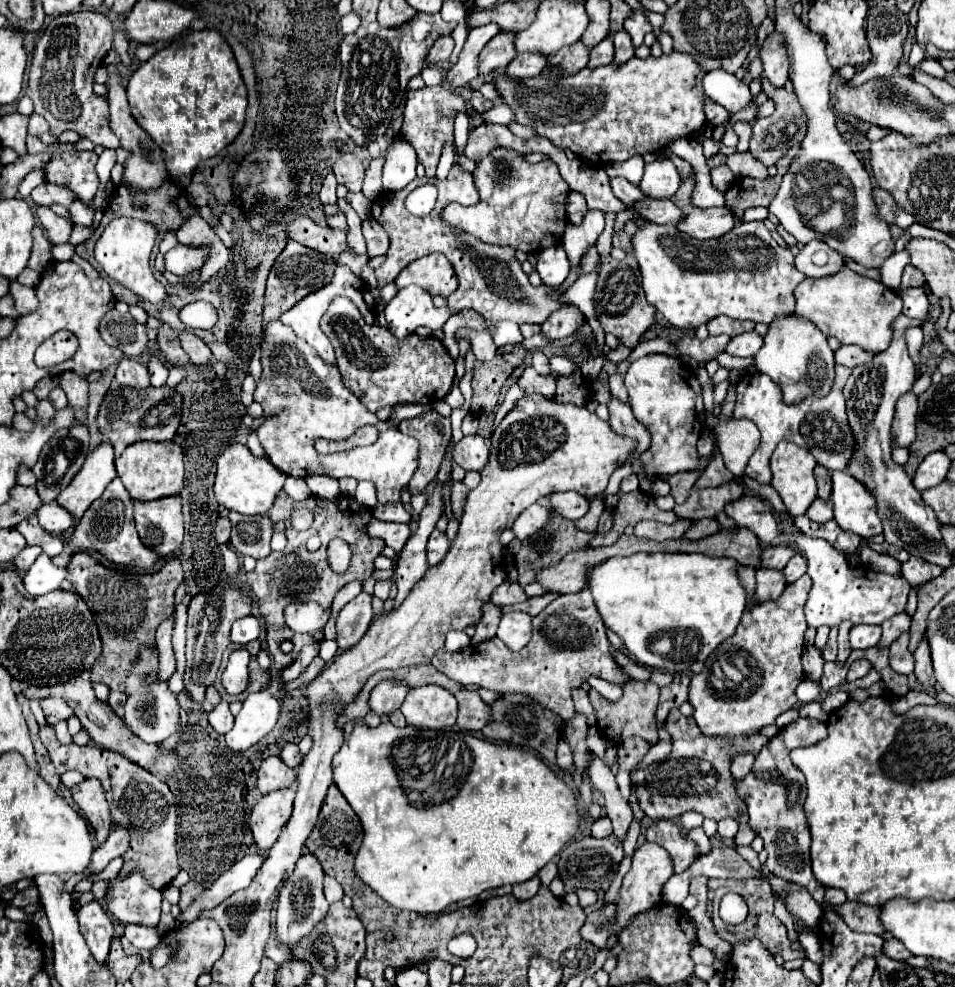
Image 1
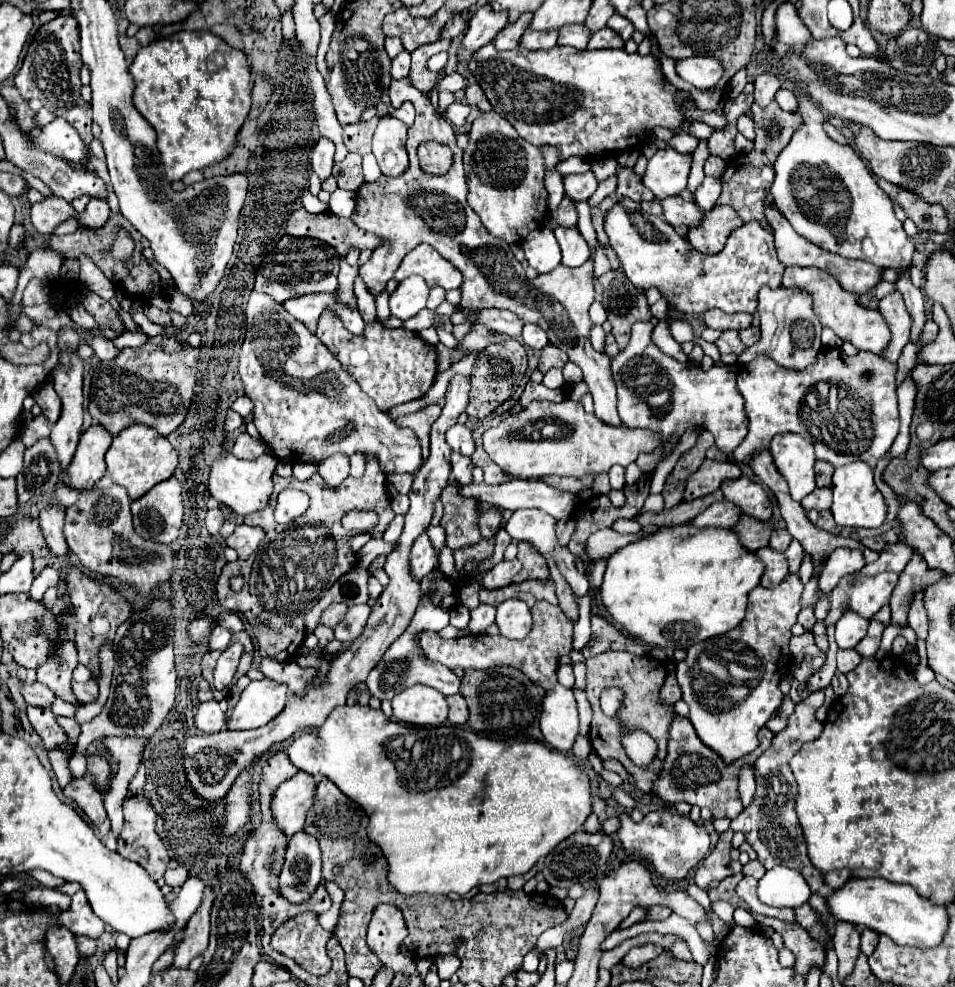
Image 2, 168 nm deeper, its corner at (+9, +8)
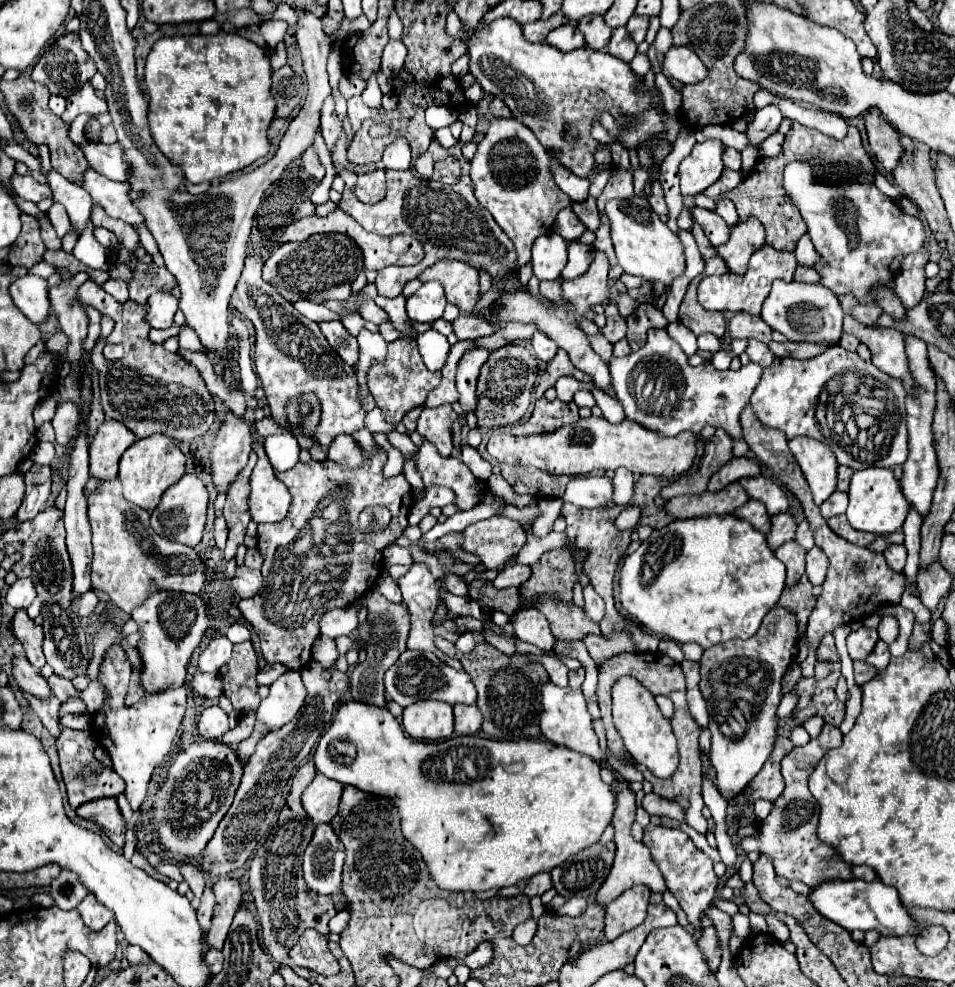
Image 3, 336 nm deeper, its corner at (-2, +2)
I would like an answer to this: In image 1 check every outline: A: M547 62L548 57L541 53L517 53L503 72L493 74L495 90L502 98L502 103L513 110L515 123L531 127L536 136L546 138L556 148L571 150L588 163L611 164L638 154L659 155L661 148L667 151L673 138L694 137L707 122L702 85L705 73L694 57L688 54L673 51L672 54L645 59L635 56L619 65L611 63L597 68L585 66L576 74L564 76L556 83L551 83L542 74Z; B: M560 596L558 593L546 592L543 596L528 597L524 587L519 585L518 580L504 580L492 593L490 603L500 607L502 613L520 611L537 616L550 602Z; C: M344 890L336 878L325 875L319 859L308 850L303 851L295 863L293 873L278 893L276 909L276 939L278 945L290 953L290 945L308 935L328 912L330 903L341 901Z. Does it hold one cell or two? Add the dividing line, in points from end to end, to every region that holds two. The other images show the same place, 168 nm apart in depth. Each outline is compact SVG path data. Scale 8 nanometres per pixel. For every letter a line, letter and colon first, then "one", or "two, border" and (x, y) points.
A: two, border (503, 72), (513, 78), (524, 78), (541, 74)
B: two, border (527, 596), (520, 602), (505, 604), (500, 607)
C: two, border (326, 875), (323, 878), (323, 894), (330, 902)

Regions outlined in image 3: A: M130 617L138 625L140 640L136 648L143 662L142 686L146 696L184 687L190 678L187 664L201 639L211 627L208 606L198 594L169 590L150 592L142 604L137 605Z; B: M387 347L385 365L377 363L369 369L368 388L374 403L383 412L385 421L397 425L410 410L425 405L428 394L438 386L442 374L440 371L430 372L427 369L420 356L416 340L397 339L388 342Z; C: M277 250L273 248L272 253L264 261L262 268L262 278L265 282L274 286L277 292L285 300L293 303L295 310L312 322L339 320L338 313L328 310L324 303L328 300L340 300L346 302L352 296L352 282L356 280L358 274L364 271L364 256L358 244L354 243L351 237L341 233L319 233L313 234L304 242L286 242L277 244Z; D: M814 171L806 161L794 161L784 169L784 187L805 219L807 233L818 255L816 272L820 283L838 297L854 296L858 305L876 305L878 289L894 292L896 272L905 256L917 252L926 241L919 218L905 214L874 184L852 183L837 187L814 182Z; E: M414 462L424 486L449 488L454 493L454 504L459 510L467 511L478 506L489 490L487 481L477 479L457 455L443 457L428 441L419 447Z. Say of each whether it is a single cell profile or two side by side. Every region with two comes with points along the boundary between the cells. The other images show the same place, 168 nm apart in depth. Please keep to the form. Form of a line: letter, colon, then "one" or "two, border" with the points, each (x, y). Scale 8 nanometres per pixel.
A: one
B: one
C: two, border (293, 303), (297, 299), (305, 298), (323, 305)
D: one
E: one

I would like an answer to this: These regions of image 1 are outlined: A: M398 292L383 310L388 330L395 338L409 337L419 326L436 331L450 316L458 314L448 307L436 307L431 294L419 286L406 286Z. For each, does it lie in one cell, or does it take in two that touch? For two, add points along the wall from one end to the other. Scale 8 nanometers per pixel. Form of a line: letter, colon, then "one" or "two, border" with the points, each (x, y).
A: one

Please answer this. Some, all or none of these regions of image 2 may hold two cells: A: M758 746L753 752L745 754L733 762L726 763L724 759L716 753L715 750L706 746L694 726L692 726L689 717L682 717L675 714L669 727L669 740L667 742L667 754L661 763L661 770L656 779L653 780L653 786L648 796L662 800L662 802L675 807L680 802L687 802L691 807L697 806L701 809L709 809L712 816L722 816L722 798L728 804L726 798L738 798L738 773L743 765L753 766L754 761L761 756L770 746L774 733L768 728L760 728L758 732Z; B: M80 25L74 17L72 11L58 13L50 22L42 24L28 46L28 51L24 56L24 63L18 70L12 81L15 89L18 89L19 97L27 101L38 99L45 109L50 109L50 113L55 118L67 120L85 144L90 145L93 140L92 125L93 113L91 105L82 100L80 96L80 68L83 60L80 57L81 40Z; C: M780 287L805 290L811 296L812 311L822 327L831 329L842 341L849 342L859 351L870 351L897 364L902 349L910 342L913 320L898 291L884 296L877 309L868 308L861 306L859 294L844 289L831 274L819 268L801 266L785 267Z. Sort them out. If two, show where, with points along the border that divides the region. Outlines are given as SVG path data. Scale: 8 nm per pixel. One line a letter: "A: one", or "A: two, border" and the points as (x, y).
A: one
B: one
C: two, border (877, 308), (890, 333), (889, 341), (879, 355)

